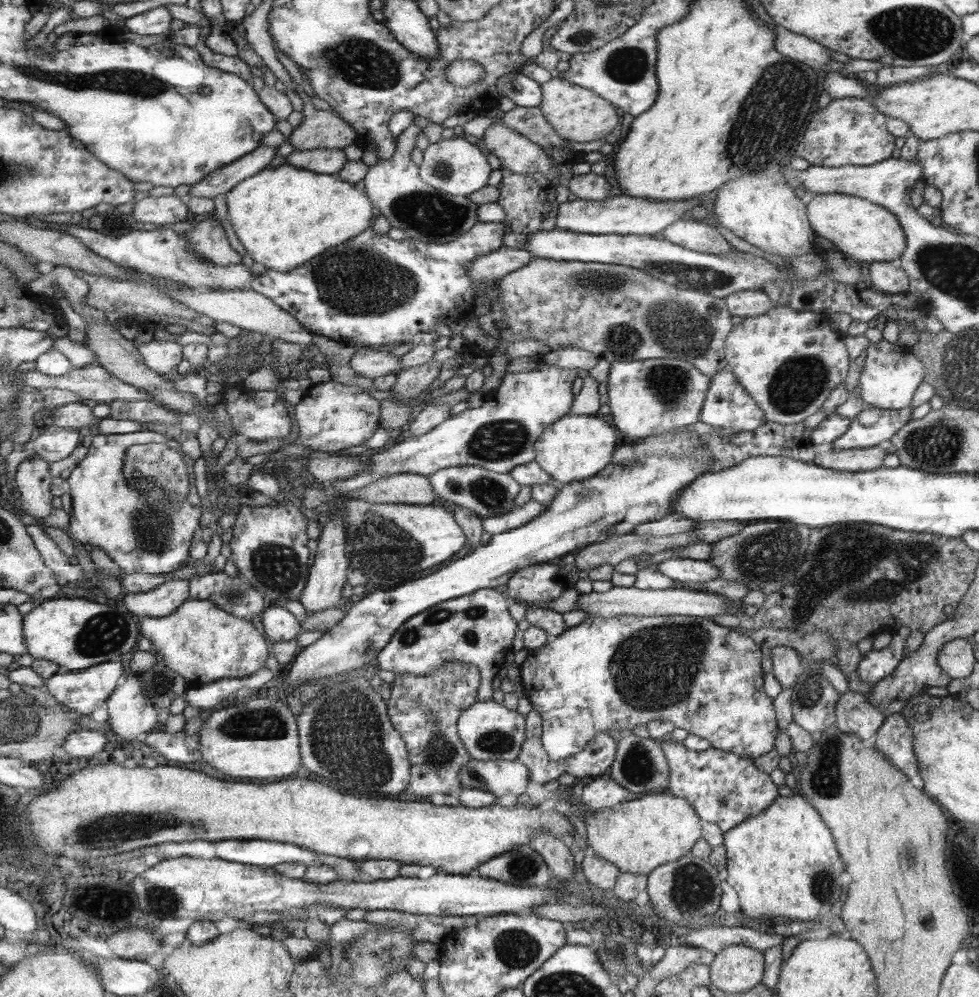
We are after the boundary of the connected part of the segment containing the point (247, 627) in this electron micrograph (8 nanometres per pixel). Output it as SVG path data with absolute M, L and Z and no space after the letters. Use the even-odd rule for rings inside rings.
M186 600L172 614L162 618L142 616L138 618L140 635L152 643L152 652L158 655L174 672L182 675L191 685L210 684L224 678L248 678L260 668L267 668L268 640L242 617L226 612L208 600Z

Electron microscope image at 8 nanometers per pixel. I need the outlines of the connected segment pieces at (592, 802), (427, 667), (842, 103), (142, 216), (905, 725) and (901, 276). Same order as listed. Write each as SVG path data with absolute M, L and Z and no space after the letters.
M609 775L595 777L592 782L583 785L582 802L596 812L603 808L612 808L620 803L636 800L639 795L620 786Z
M482 589L473 595L435 604L406 620L378 654L377 665L395 674L428 676L451 660L467 662L479 668L481 686L478 700L486 701L492 698L494 676L500 672L502 664L508 662L506 654L512 650L514 636L516 619L510 616L500 589Z
M856 97L832 99L826 108L816 109L810 124L804 130L794 157L800 156L811 165L843 167L881 163L892 158L894 135L888 131L889 118L871 104L870 100Z
M175 194L147 197L134 202L132 211L138 222L150 222L152 227L170 227L176 222L191 220L186 202Z
M902 712L887 714L875 734L875 748L884 753L890 764L896 765L910 779L920 776L920 761L916 755L916 735Z
M895 262L870 263L868 274L880 292L898 294L909 290L909 275Z

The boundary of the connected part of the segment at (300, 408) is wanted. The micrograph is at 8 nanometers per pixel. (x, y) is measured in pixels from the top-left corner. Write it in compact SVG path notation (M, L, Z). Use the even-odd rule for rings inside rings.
M333 380L316 383L304 392L301 401L294 406L299 430L295 442L306 449L324 453L335 453L364 445L381 427L380 406L379 400L356 385L347 386Z

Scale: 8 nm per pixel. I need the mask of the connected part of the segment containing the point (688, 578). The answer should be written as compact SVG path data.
M672 557L657 564L660 572L676 582L710 582L720 578L719 568L707 560Z

